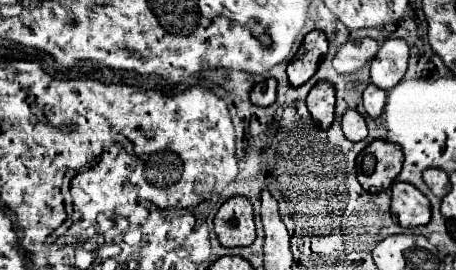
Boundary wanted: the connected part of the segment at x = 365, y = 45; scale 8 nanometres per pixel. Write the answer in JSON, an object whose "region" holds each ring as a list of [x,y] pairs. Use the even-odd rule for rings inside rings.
{"region":[[[369,37],[359,41],[347,41],[341,45],[337,55],[333,57],[333,67],[339,73],[355,73],[375,57],[377,49],[379,49],[377,41]]]}

